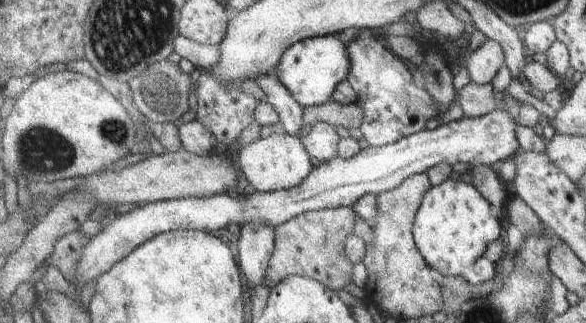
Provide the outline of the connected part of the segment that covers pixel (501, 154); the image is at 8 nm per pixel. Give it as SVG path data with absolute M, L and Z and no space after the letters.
M500 106L484 117L463 116L457 121L440 124L435 130L412 134L396 143L384 147L369 147L350 159L335 157L315 167L304 183L292 189L264 193L256 191L248 198L242 195L233 198L229 193L215 195L206 199L188 198L172 201L159 201L136 208L130 213L117 215L111 224L104 226L103 231L94 236L84 248L78 261L76 273L78 278L73 283L77 290L85 284L99 280L101 275L109 272L115 265L131 255L137 247L151 240L154 236L181 229L197 229L215 232L229 224L241 227L250 222L266 222L279 226L300 214L339 207L353 207L364 196L395 190L413 175L427 173L440 164L455 166L457 162L478 167L490 166L501 160L512 159L520 146L517 138L516 120Z

